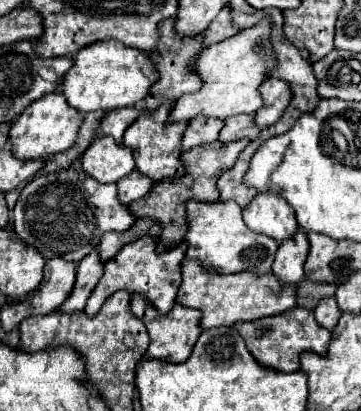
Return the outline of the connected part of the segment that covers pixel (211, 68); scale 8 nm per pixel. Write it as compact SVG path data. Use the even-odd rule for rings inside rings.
M264 18L256 26L238 32L236 36L212 44L202 50L196 60L196 70L204 80L204 86L194 94L184 94L176 100L176 108L172 110L174 122L190 122L194 116L216 116L230 118L236 114L250 114L262 108L262 98L258 94L260 84L274 70L274 52L272 52L272 36L270 22Z

